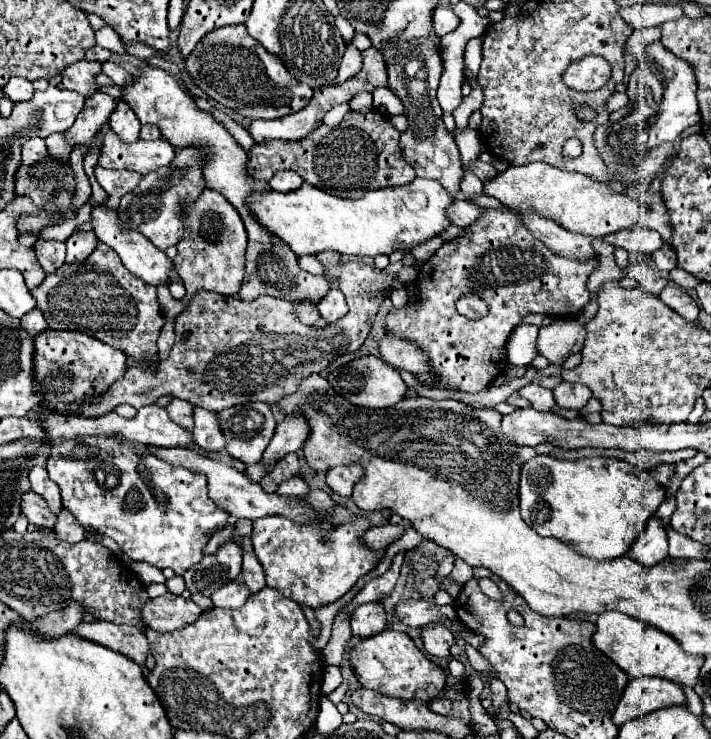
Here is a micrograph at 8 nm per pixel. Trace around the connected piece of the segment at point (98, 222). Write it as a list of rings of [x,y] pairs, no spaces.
[[[98,204],[92,208],[92,226],[94,226],[94,232],[98,236],[100,242],[108,244],[122,260],[122,264],[138,278],[142,278],[144,282],[150,282],[152,286],[158,286],[162,282],[170,282],[172,280],[172,270],[174,270],[174,264],[172,260],[162,252],[158,250],[156,246],[152,246],[148,242],[148,238],[144,238],[140,232],[132,232],[128,230],[120,220],[118,220],[118,212],[116,210],[108,210],[106,204]]]

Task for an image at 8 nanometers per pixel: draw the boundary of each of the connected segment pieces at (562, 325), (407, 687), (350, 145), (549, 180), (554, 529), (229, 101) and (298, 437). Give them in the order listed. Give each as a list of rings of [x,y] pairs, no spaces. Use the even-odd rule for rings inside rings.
[[[554,320],[554,324],[540,328],[536,348],[550,364],[562,366],[564,360],[580,352],[586,340],[586,326],[578,320]]]
[[[382,630],[370,638],[360,640],[350,650],[350,664],[364,688],[376,690],[386,696],[396,696],[402,700],[434,700],[446,682],[446,674],[440,666],[432,664],[412,642],[412,638],[404,632],[396,630]]]
[[[350,110],[336,128],[322,124],[302,140],[270,140],[256,144],[248,152],[246,172],[256,180],[268,182],[268,178],[272,178],[272,174],[278,170],[294,170],[306,182],[324,192],[342,198],[360,198],[370,190],[402,186],[416,178],[414,168],[402,158],[398,140],[400,132],[378,110],[370,110],[366,114],[356,114]]]
[[[532,162],[526,166],[510,166],[506,172],[484,182],[484,194],[496,198],[502,206],[518,212],[538,212],[544,218],[554,220],[570,232],[578,232],[592,238],[630,228],[642,220],[642,206],[628,194],[616,194],[606,184],[596,182],[578,172],[562,172],[544,162]]]
[[[534,456],[524,464],[520,478],[520,510],[526,524],[540,536],[558,538],[594,560],[624,556],[662,500],[664,488],[652,476],[616,458],[596,456],[572,462]]]
[[[244,24],[220,26],[208,32],[186,58],[186,70],[194,84],[218,104],[236,110],[246,118],[282,118],[302,110],[310,98],[312,88],[298,82],[278,56],[266,52],[262,44],[246,32]]]
[[[300,414],[286,416],[276,426],[276,434],[272,436],[272,440],[270,440],[270,444],[268,444],[268,448],[264,450],[264,456],[262,456],[262,464],[268,466],[268,472],[274,470],[276,462],[282,460],[286,454],[300,450],[308,432],[310,432],[310,428],[304,424]]]

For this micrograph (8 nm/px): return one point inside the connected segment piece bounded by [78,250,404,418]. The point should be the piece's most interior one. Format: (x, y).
(227, 351)

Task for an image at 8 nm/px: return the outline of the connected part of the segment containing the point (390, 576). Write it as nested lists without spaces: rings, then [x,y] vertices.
[[[400,552],[400,554],[396,554],[396,556],[392,558],[392,564],[390,564],[390,568],[384,572],[384,576],[372,578],[372,580],[354,596],[354,600],[348,604],[348,614],[352,614],[352,610],[354,610],[356,606],[360,606],[360,604],[380,602],[380,598],[382,598],[384,594],[388,594],[388,592],[396,586],[396,580],[398,580],[398,576],[400,576],[400,566],[402,566],[402,562],[404,562],[404,552]]]

